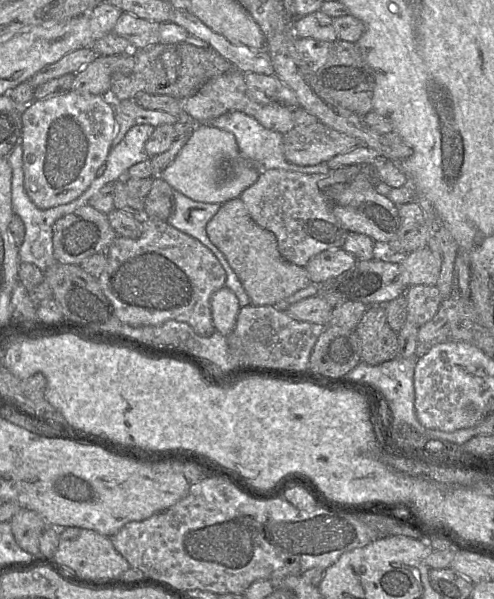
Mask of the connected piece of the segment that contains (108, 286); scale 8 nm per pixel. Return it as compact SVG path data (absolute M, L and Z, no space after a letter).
M145 216L141 217L142 234L137 239L118 236L114 242L106 250L107 264L101 275L97 278L99 286L105 297L109 300L114 308L114 311L122 323L131 327L152 326L162 324L164 322L175 320L188 324L198 335L208 337L216 332L211 313L211 297L212 295L225 286L226 272L216 258L216 256L201 242L190 237L189 235L177 230L171 226L167 221L159 221L150 219Z

